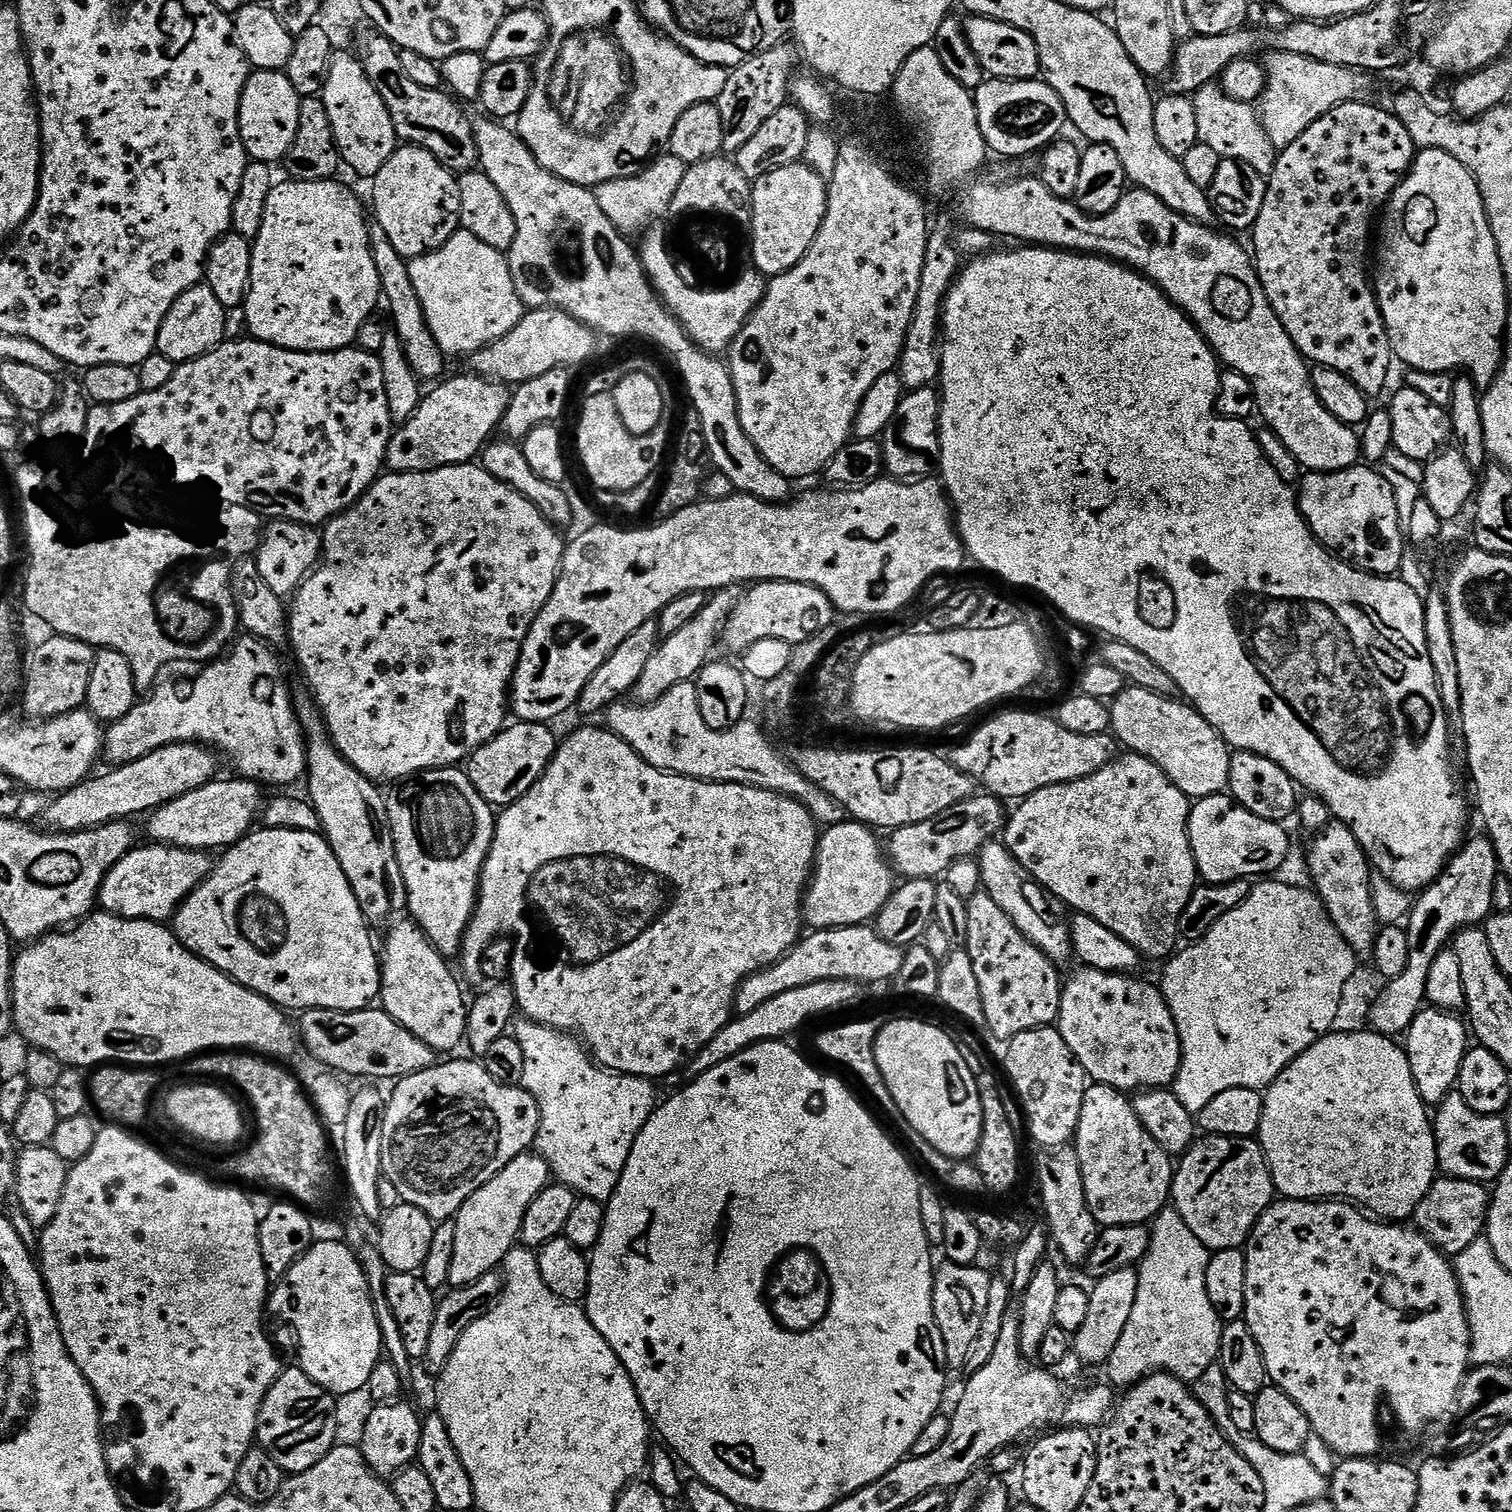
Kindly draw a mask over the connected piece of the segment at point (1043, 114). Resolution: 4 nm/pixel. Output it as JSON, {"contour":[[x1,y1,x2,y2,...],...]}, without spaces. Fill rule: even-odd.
{"contour":[[985,79,981,88,975,89,978,126,989,149,1000,156,1028,156,1048,147,1069,123,1062,98,1043,79,997,80]]}

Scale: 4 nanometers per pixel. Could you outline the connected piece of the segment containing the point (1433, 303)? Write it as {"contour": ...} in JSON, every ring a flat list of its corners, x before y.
{"contour":[[1425,148,1417,151,1408,175,1400,181,1400,185,1392,193,1392,199,1386,205,1384,229,1380,232,1380,265,1374,268,1374,291,1376,301,1380,304,1380,313,1390,338,1392,355,1397,361,1405,364,1405,369,1413,372,1446,372,1449,374,1464,373,1471,376,1476,387,1484,390,1496,378,1500,364,1504,360,1504,342,1508,328,1508,292,1510,286,1502,270,1502,258,1498,254,1498,242,1494,242,1494,234,1490,230,1488,215,1482,202,1482,194,1476,185,1476,179,1470,174,1454,154,1446,154,1446,150]]}

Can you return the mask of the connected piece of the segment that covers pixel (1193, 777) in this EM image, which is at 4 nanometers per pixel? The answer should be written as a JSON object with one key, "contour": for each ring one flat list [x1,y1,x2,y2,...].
{"contour":[[1128,686,1111,701,1110,711,1115,739,1123,747,1125,744,1129,753,1153,760,1190,798,1219,796,1228,788,1229,745,1191,704]]}

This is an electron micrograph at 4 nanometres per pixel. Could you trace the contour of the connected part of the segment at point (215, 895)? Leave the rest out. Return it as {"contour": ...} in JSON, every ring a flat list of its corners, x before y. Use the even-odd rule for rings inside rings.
{"contour":[[265,828,249,831,244,839,233,844,231,848,223,853,224,856,213,867,212,875,208,876,197,886,184,903,176,910,174,917,174,931,177,938,185,948,189,948,195,956,212,964,218,971,237,980,243,988,256,992,259,996,271,1000,277,1008,289,1010,307,1010,310,1008,325,1008,326,1010,338,1010,339,1012,362,1011,369,1007,380,995,380,974,382,971,382,960,378,955,378,948,372,945,370,925,364,918,364,909,360,907,356,891,348,880,348,873,344,870,336,851,332,845,319,831,303,832,293,828]]}

